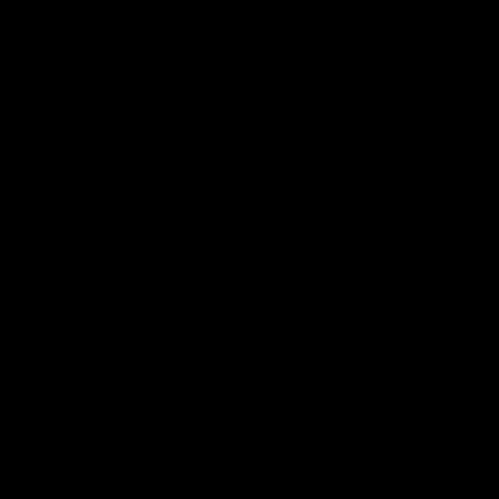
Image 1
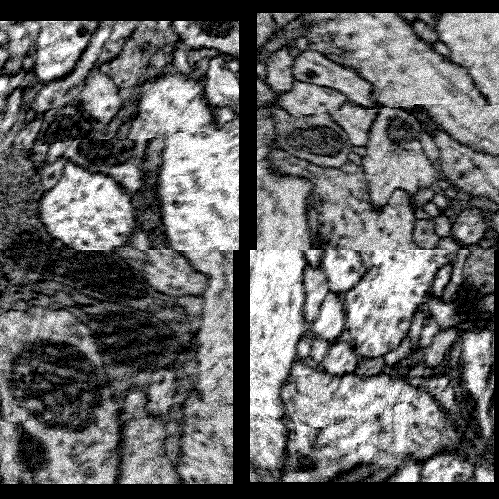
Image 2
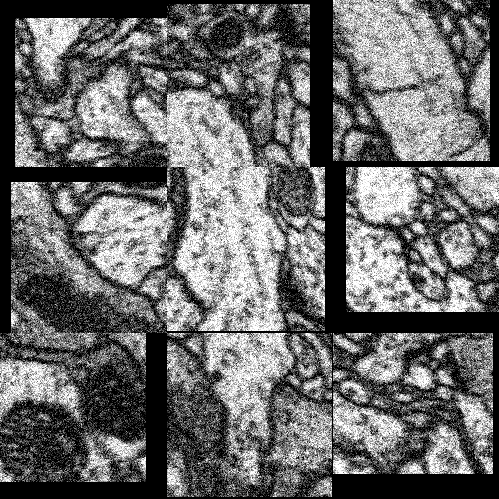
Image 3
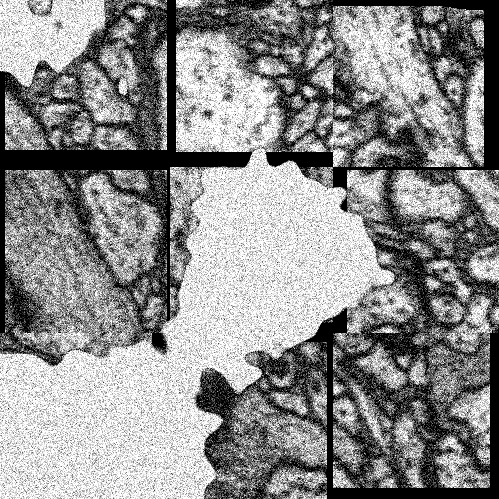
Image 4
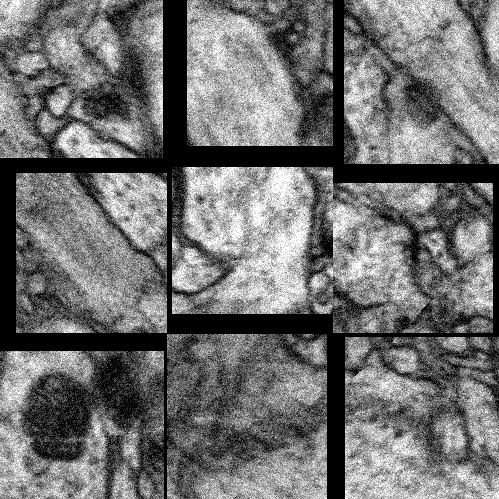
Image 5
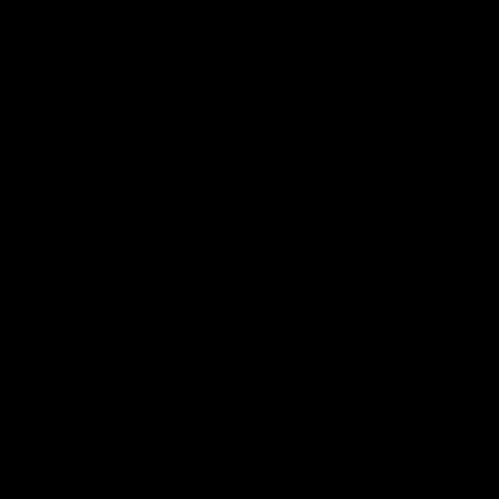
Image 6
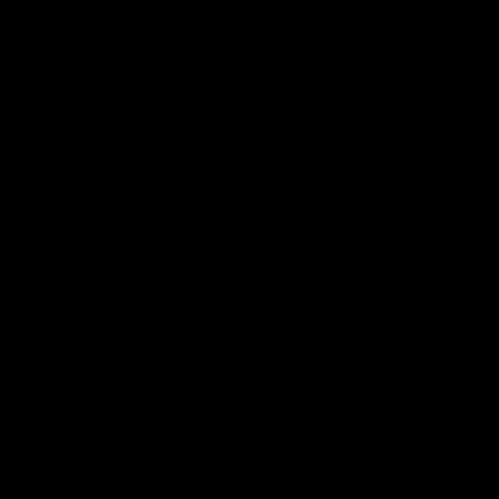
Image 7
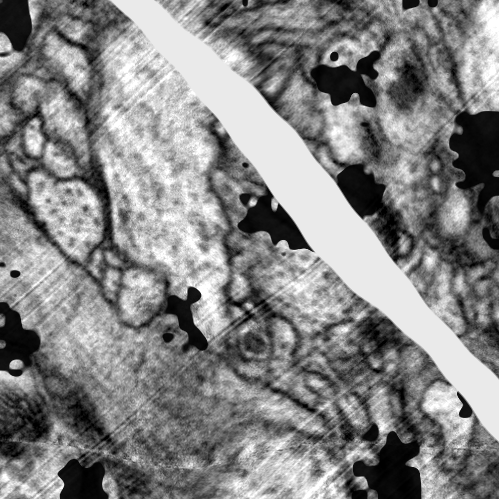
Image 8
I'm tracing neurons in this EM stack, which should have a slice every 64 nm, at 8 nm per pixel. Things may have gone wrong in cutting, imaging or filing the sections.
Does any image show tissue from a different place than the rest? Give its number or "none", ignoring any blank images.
none

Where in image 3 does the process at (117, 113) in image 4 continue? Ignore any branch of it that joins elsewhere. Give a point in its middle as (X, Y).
(103, 106)

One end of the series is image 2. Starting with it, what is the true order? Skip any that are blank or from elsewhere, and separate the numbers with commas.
2, 3, 5, 4, 8

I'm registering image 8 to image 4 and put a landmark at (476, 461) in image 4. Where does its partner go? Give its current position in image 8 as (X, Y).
(449, 452)

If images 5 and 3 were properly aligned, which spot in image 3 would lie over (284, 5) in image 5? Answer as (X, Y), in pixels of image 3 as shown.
(235, 70)

